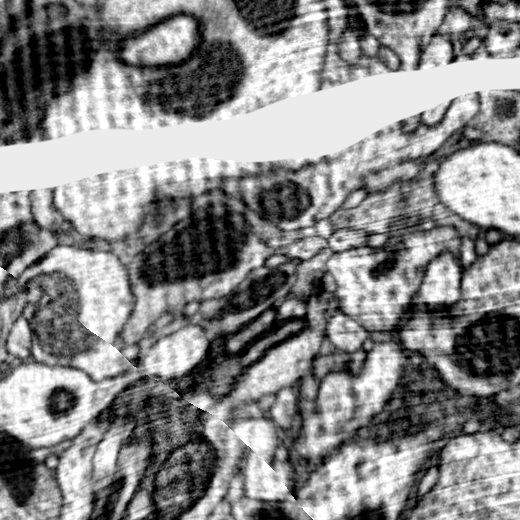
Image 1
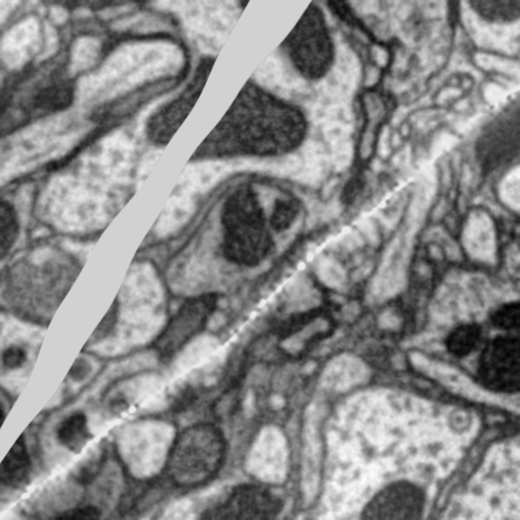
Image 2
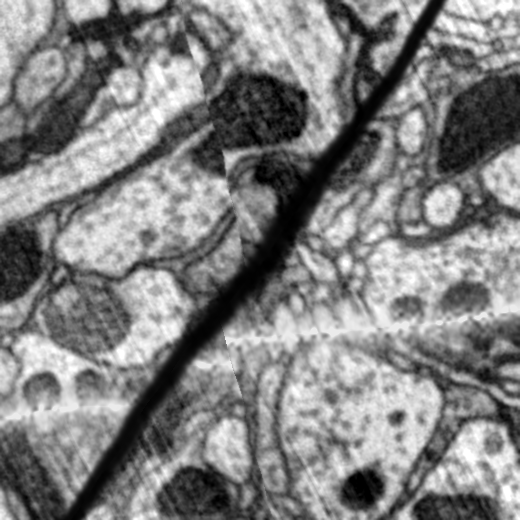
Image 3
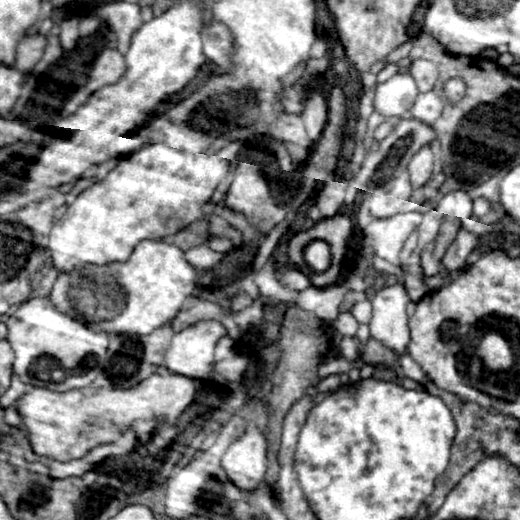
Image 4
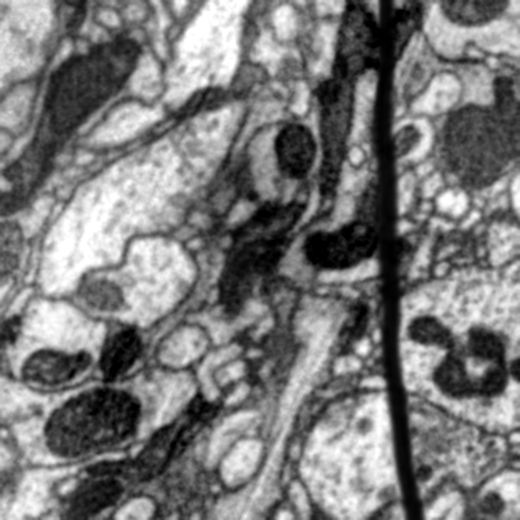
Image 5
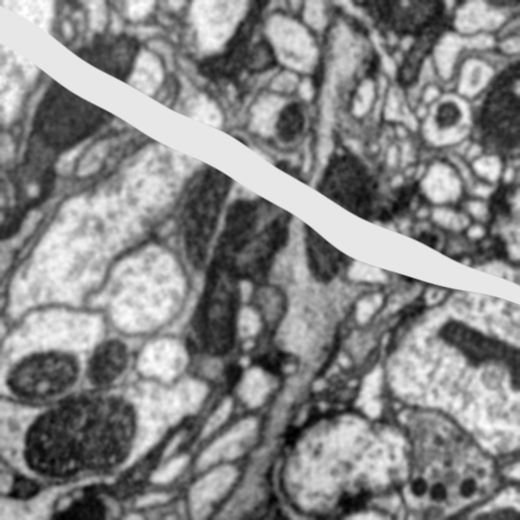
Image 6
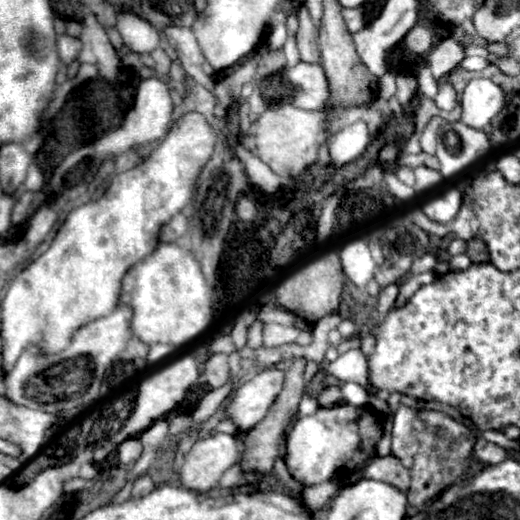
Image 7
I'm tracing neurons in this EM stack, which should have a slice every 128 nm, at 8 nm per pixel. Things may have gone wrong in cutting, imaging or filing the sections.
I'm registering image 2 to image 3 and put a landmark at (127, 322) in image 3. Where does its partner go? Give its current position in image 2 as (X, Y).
(123, 314)

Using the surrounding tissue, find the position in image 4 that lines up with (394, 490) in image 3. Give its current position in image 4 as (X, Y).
(410, 510)

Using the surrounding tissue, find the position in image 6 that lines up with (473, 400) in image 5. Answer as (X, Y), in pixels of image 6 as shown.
(489, 408)

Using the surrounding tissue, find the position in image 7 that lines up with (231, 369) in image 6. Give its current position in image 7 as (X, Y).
(227, 336)

